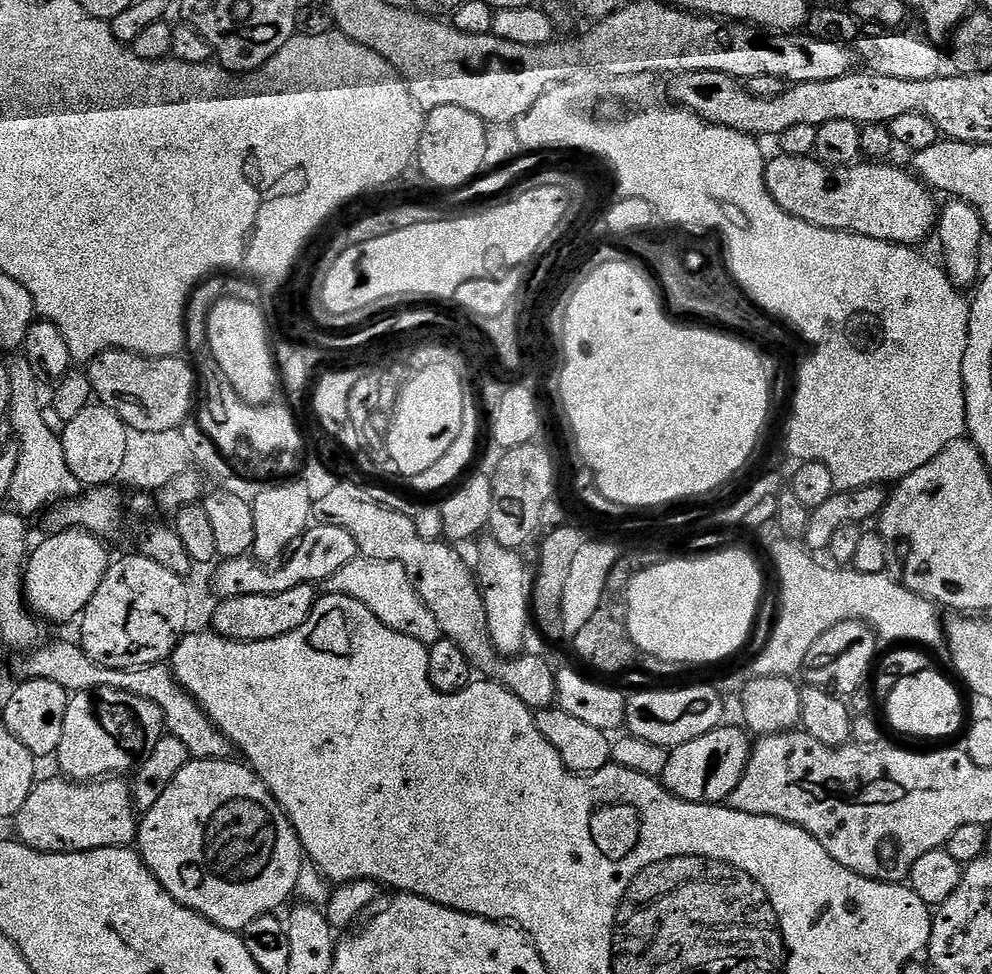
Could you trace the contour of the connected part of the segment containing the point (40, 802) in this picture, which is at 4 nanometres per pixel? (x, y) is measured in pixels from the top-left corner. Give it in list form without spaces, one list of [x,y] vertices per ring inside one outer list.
[[[101,778],[91,782],[59,779],[41,779],[32,789],[30,798],[26,798],[22,810],[14,817],[17,832],[15,835],[21,844],[39,852],[89,852],[103,848],[127,848],[137,843],[138,813],[136,804],[132,801],[132,789],[127,779]]]

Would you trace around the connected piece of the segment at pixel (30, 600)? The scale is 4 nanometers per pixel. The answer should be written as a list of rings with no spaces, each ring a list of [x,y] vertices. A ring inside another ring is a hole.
[[[79,528],[48,535],[52,536],[46,537],[33,552],[31,549],[27,557],[24,565],[24,599],[37,617],[64,624],[67,620],[75,621],[83,613],[90,598],[94,598],[94,590],[102,586],[110,557],[104,545],[107,543],[101,537],[81,532]]]

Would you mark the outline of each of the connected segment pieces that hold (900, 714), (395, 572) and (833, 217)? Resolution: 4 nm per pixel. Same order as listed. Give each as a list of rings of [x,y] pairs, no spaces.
[[[935,670],[913,674],[911,678],[902,678],[902,682],[898,682],[888,691],[886,703],[888,703],[889,726],[904,736],[921,736],[924,740],[944,740],[947,736],[954,735],[956,731],[959,733],[966,724],[964,704],[960,701],[959,690],[942,673]]]
[[[357,555],[356,560],[346,562],[346,566],[338,570],[338,574],[330,574],[330,578],[324,580],[322,588],[325,593],[349,596],[362,602],[362,606],[366,606],[366,610],[370,610],[374,618],[378,618],[398,634],[406,634],[429,646],[442,638],[438,621],[434,618],[434,614],[430,614],[426,602],[418,598],[418,590],[414,590],[410,574],[406,574],[406,566],[402,566],[402,562],[371,560]]]
[[[776,154],[776,157],[769,159],[767,163],[764,165],[764,181],[766,182],[766,186],[768,187],[768,193],[772,195],[774,198],[774,202],[778,202],[778,206],[782,206],[782,210],[786,210],[786,214],[790,214],[794,218],[798,218],[802,222],[810,222],[814,226],[818,226],[819,228],[829,228],[830,230],[834,230],[835,232],[852,232],[856,236],[869,236],[870,238],[874,238],[875,240],[885,240],[886,242],[890,242],[891,244],[906,244],[909,246],[920,246],[920,243],[923,242],[924,239],[927,238],[928,235],[933,235],[934,229],[938,224],[938,204],[935,204],[932,201],[933,193],[929,191],[926,187],[923,180],[917,178],[907,167],[904,168],[895,168],[895,163],[892,162],[857,162],[854,164],[848,165],[847,168],[829,168],[828,165],[820,163],[819,160],[813,158],[812,156],[786,156],[783,154]]]

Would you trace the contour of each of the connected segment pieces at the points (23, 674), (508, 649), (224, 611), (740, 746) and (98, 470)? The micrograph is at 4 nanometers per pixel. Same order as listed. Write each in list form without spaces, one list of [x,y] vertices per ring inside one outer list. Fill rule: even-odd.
[[[56,640],[53,644],[48,643],[41,643],[40,647],[23,653],[19,657],[20,661],[17,664],[15,661],[14,672],[16,668],[21,681],[49,680],[50,682],[58,682],[58,686],[62,686],[70,694],[85,692],[86,690],[98,690],[99,688],[113,688],[119,692],[134,694],[138,698],[146,698],[146,702],[154,702],[154,706],[158,706],[158,710],[162,710],[167,735],[178,738],[178,742],[182,742],[182,746],[186,746],[191,759],[226,760],[233,755],[234,749],[231,742],[226,738],[226,734],[222,734],[222,730],[218,730],[218,726],[204,713],[200,703],[177,682],[176,675],[174,675],[167,663],[151,664],[150,666],[142,666],[141,668],[107,668],[91,660],[85,654],[83,648],[80,647],[79,643],[72,641],[71,644],[68,640]]]
[[[491,538],[485,540],[476,556],[476,564],[474,560],[474,575],[480,585],[480,600],[488,619],[492,646],[497,653],[511,658],[525,651],[524,639],[528,636],[528,624],[530,628],[534,576],[530,568],[524,565],[521,553],[517,549],[502,546]]]
[[[311,584],[294,586],[294,590],[286,590],[278,594],[250,594],[239,596],[229,600],[221,599],[216,613],[212,616],[211,627],[216,635],[225,636],[227,640],[245,640],[246,642],[258,642],[259,640],[273,640],[282,638],[310,618],[312,608],[318,599],[318,592]]]
[[[721,726],[671,749],[662,777],[664,789],[679,800],[691,804],[724,804],[733,790],[742,782],[742,774],[752,756],[753,741],[743,727],[727,728]]]
[[[99,402],[89,404],[82,414],[67,421],[65,432],[60,436],[70,474],[74,474],[74,478],[89,489],[102,488],[119,481],[122,462],[126,462],[126,440],[129,435],[130,429],[118,418],[118,414]]]

